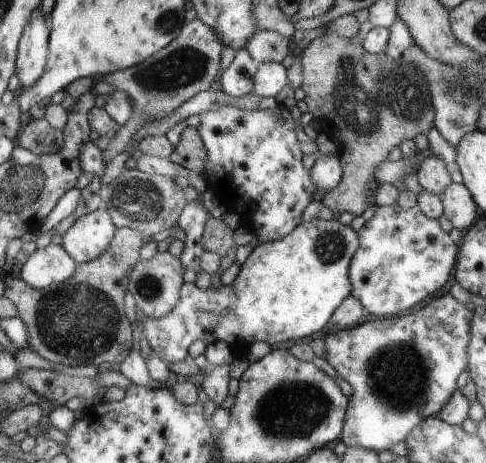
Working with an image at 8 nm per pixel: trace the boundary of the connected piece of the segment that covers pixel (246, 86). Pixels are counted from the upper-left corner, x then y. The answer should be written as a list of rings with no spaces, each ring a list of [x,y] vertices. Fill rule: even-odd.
[[[239,48],[230,66],[220,75],[220,89],[235,98],[254,91],[259,64],[247,49]]]

